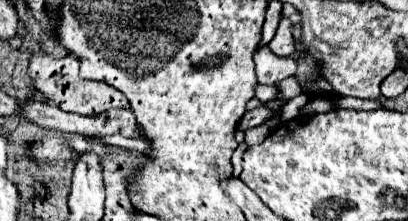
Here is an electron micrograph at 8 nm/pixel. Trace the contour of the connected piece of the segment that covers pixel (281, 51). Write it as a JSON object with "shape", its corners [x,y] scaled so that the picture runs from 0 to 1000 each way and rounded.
{"shape":[[[689,86],[676,154],[657,208],[679,253],[708,253],[723,235],[711,86]]]}

